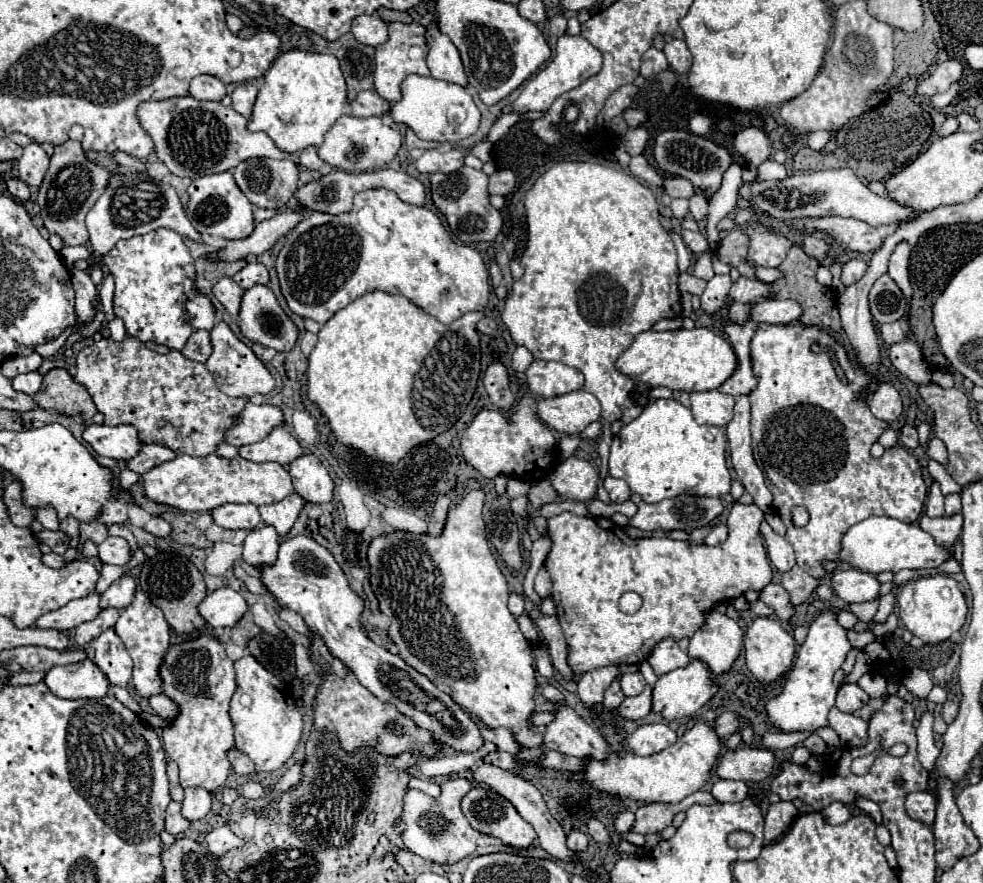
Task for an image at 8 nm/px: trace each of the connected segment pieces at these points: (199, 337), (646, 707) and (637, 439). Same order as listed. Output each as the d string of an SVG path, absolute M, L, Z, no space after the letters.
M196 330L187 345L181 351L187 359L193 359L197 363L205 363L209 359L209 355L213 353L213 345L209 343L209 333L206 330Z
M647 685L643 689L641 695L635 695L635 697L627 697L621 707L619 707L619 715L625 717L625 719L641 719L645 717L649 711L651 711L651 687Z
M657 399L643 407L641 415L613 437L609 455L609 475L627 481L633 493L639 493L645 503L659 503L661 499L675 497L685 491L695 491L703 497L723 497L731 489L731 475L725 461L727 437L719 427L697 425L691 411L675 399Z

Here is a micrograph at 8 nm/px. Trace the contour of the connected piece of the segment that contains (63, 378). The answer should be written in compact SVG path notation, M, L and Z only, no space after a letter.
M51 369L33 395L41 409L55 409L63 415L81 415L85 421L97 413L87 389L79 385L65 369Z

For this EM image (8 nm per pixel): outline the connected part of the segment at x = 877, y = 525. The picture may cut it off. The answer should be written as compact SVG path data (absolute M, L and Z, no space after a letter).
M869 517L857 525L853 525L845 537L843 537L843 549L839 553L839 559L859 567L861 571L869 571L873 575L891 571L897 573L901 569L935 569L939 563L953 557L951 547L937 545L935 539L925 533L919 525L913 523L901 523L893 517Z

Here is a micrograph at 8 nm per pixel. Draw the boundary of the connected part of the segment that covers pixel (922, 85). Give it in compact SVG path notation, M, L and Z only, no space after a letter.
M949 59L949 61L941 63L941 65L937 65L937 69L931 75L919 79L915 93L917 95L925 95L925 97L933 97L937 93L945 93L955 81L961 79L961 73L963 73L961 63Z

